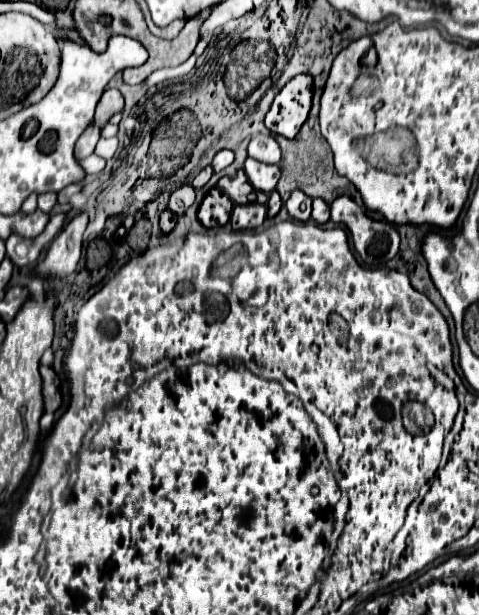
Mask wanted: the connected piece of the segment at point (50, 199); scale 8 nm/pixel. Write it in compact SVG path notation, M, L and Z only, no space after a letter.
M44 193L44 195L38 195L38 209L40 209L40 211L50 213L54 205L56 205L56 193Z

